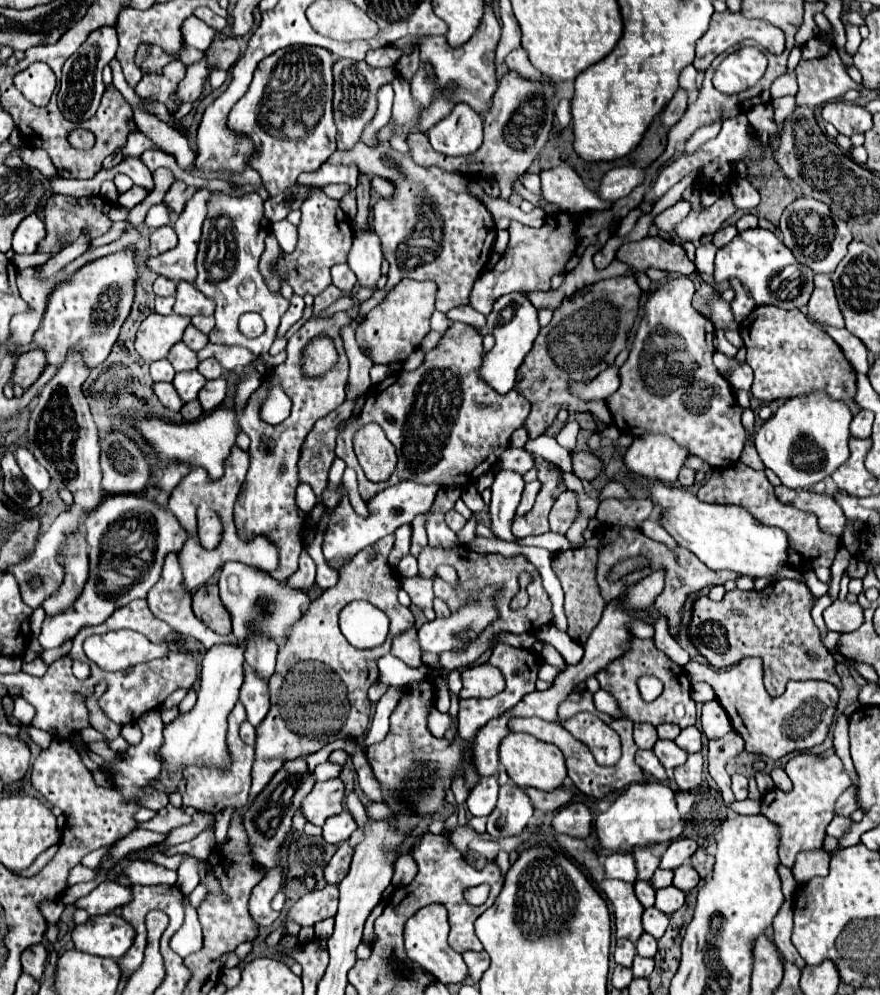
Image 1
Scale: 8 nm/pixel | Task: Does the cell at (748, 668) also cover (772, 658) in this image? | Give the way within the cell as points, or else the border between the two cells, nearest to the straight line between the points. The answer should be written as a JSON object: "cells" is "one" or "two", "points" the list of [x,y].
{"cells":"two","points":[[709,664],[716,670],[725,670],[735,666],[743,659],[761,658],[764,669],[764,686],[767,691]]}

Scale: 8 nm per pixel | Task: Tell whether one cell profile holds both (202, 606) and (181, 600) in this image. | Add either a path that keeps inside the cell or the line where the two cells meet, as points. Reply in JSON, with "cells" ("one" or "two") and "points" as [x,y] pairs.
{"cells":"two","points":[[192,592],[192,610],[197,619],[200,619],[211,631],[219,635],[227,636],[232,634]]}

